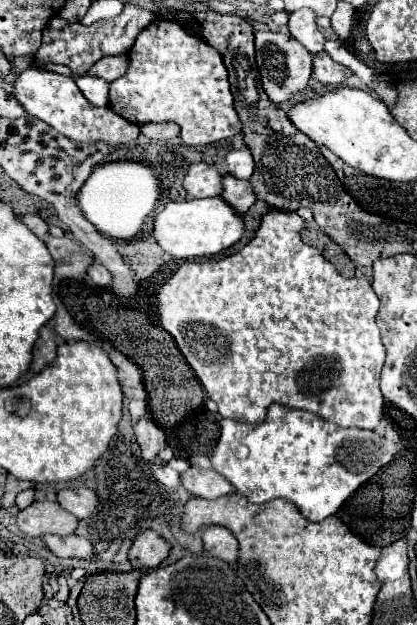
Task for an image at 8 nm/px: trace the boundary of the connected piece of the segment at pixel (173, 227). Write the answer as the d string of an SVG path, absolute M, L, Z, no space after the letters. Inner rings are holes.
M222 197L172 201L156 215L154 237L158 245L176 259L196 259L216 255L234 245L244 233L244 217Z

